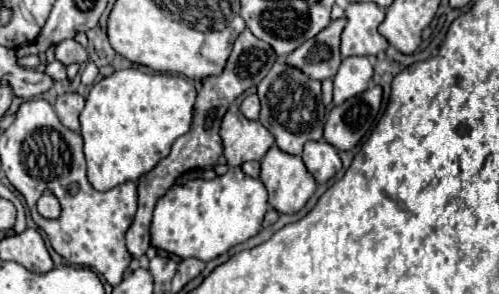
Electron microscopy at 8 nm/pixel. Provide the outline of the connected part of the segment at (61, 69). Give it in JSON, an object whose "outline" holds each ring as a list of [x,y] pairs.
{"outline":[[[57,60],[51,62],[51,64],[47,64],[45,72],[47,72],[49,78],[53,78],[53,82],[67,78],[67,74],[65,74],[65,64],[61,64],[61,62],[57,62]]]}

